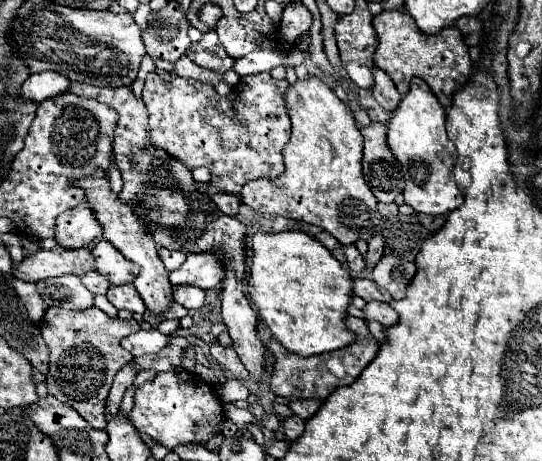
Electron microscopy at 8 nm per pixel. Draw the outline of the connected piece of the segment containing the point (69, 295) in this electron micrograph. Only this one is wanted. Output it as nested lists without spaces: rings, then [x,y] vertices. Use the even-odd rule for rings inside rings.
[[[74,275],[42,279],[36,283],[36,287],[48,307],[84,311],[84,309],[90,309],[94,303],[94,295],[82,285],[80,277],[74,277]]]

